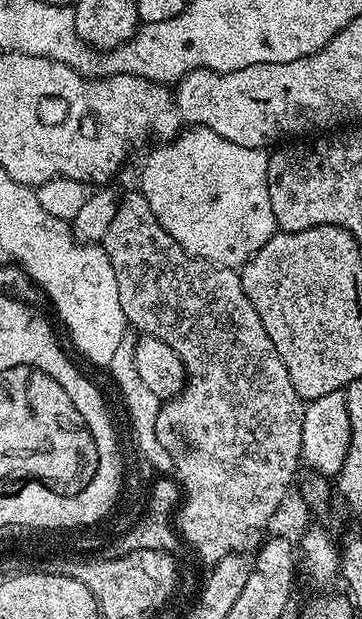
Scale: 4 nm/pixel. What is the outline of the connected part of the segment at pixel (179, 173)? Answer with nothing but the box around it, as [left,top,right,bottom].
[139,126,278,269]

